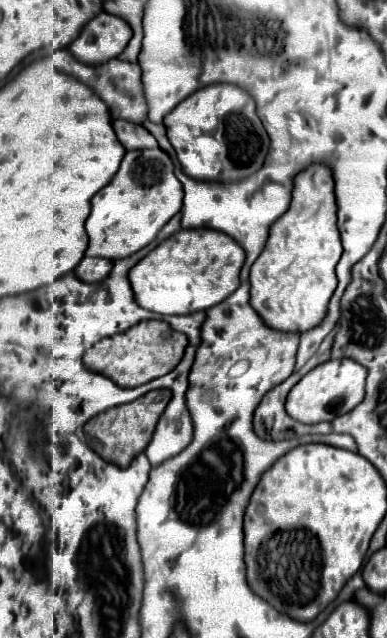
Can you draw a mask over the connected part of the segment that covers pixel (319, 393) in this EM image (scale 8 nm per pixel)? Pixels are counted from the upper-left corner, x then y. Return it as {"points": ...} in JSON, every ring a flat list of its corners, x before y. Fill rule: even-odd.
{"points":[[329,360,325,364,319,364,315,370,305,374,289,392,287,396,287,414,293,416,297,422,303,424,319,424,319,422,331,422,335,416,347,414,365,398,365,376,369,370,359,366,359,362,353,360]]}

